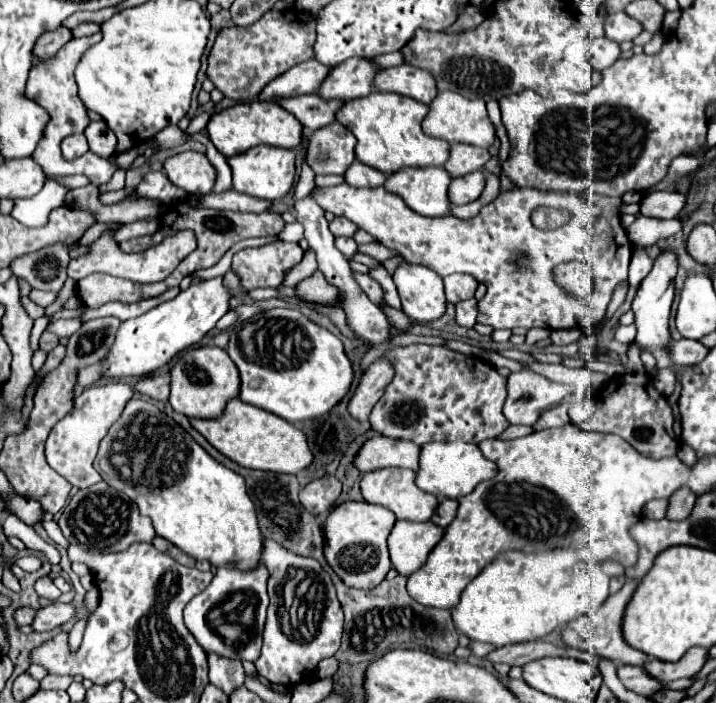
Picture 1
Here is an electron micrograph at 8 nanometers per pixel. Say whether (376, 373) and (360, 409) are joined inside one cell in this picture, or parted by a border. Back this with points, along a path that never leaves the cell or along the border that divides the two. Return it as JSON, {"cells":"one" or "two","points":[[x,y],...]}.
{"cells":"one","points":[[367,392]]}

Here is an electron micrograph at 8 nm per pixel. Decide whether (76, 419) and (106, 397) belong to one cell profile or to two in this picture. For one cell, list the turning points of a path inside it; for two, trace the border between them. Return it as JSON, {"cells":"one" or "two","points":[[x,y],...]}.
{"cells":"one","points":[[92,414]]}

